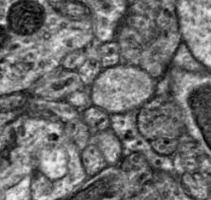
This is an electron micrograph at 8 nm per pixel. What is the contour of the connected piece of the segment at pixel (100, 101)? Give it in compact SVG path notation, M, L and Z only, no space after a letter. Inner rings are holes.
M122 60L116 66L103 69L88 88L88 92L92 105L102 108L108 114L120 114L139 109L155 96L157 81L143 69Z

